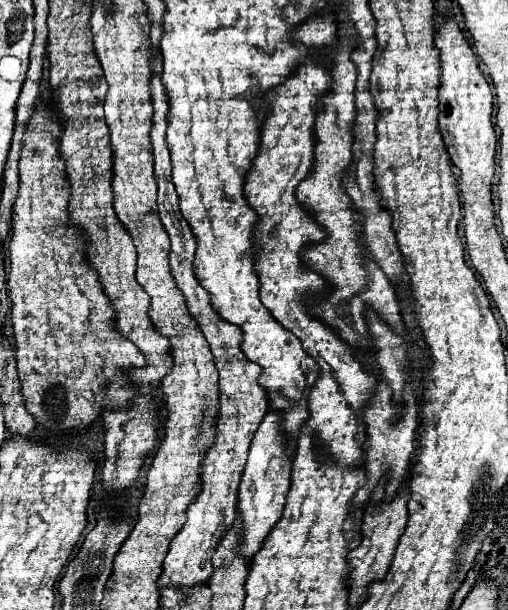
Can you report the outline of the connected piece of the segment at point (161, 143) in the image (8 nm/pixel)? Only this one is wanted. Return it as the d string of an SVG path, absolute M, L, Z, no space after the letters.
M156 54L152 60L154 76L152 76L152 102L154 102L154 126L152 126L152 152L154 152L154 176L158 182L158 212L160 220L172 240L170 248L170 274L184 294L186 306L190 316L196 320L198 328L202 330L212 354L214 364L220 374L220 418L218 418L218 436L216 444L208 450L204 464L202 464L202 492L196 496L194 504L188 508L188 522L180 530L180 534L172 540L170 550L164 560L164 572L158 578L158 590L162 588L178 588L184 594L192 586L206 584L212 576L212 554L216 552L220 540L226 536L226 532L232 528L236 514L236 502L238 502L238 484L246 466L248 450L254 438L254 432L258 430L262 418L268 412L268 398L266 390L258 386L258 376L262 374L262 368L250 360L240 350L242 342L242 330L238 326L230 326L226 320L222 320L216 310L210 304L210 294L198 284L194 272L192 272L192 260L196 252L196 240L188 228L188 224L180 216L178 208L178 196L174 192L172 180L170 180L170 154L166 148L166 112L168 112L168 100L162 88L160 70L162 70L162 58Z

